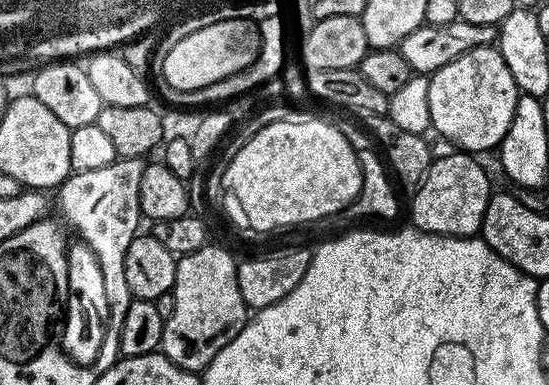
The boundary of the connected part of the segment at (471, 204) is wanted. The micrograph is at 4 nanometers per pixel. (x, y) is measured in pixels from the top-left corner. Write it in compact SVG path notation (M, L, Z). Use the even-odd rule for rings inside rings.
M452 149L449 155L433 158L432 164L420 182L420 188L411 196L412 223L417 231L429 231L435 235L467 235L475 236L482 225L482 217L486 217L486 205L492 199L494 188L484 172L484 167L479 163L477 156L465 153L459 149Z

